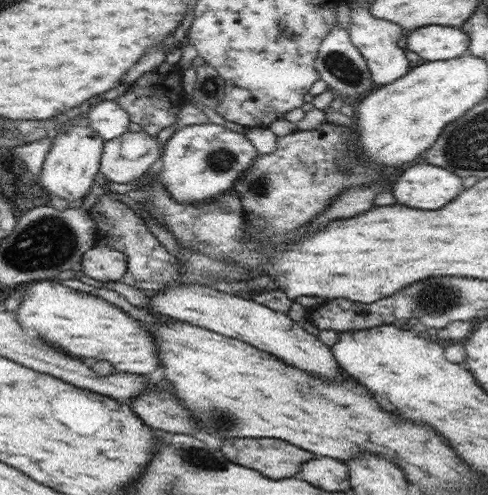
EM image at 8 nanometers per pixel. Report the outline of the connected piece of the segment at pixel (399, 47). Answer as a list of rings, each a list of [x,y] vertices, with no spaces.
[[[352,2],[350,10],[352,13],[347,29],[350,41],[365,59],[375,84],[386,85],[406,75],[411,67],[405,54],[406,47],[403,44],[405,32],[402,27],[392,21],[374,17],[369,7],[362,7],[358,3]]]

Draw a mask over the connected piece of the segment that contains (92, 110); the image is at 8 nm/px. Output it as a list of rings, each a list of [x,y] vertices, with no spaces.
[[[104,100],[88,108],[88,125],[105,141],[115,139],[128,131],[131,121],[126,110],[114,100]]]

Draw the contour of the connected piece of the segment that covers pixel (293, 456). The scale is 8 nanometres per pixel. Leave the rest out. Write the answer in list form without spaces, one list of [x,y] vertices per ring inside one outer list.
[[[226,438],[222,452],[228,460],[254,468],[268,478],[290,478],[300,472],[302,464],[314,458],[312,452],[274,438]]]

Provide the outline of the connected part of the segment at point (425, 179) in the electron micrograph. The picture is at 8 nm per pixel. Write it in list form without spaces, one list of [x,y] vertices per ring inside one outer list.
[[[416,164],[408,168],[392,186],[392,194],[400,204],[422,210],[442,208],[462,190],[460,176],[430,164]]]

